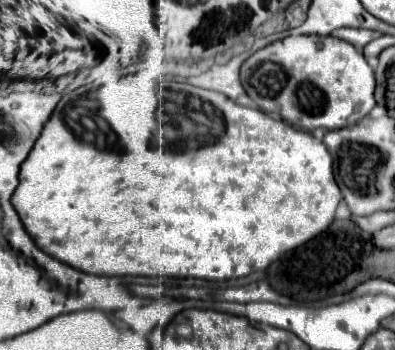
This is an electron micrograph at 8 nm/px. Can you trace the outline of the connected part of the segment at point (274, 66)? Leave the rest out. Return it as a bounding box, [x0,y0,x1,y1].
[240,35,374,131]

